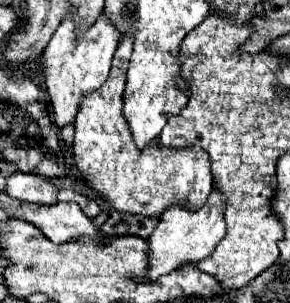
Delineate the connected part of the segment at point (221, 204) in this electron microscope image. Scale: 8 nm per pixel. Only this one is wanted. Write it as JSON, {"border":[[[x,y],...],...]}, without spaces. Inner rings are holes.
{"border":[[[213,187],[207,203],[201,209],[191,211],[189,207],[169,207],[161,219],[151,237],[147,239],[151,249],[151,269],[143,277],[147,281],[155,281],[161,275],[171,273],[175,267],[181,267],[185,263],[199,263],[207,255],[211,255],[217,247],[217,243],[225,237],[225,195]]]}

